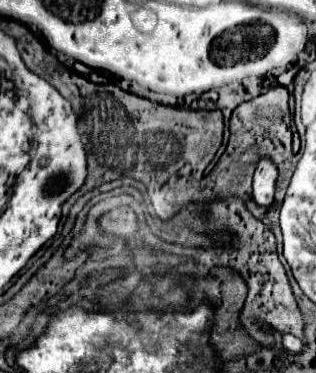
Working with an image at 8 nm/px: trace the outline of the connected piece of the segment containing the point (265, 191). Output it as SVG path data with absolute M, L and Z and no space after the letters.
M261 156L257 162L257 170L253 176L253 198L261 206L269 206L273 202L277 182L277 166L269 156Z

